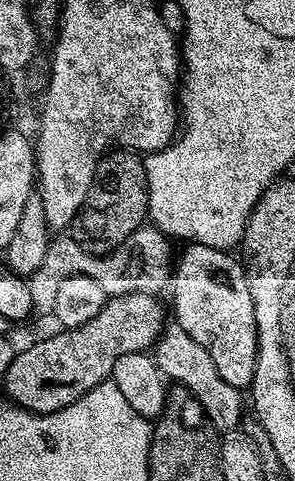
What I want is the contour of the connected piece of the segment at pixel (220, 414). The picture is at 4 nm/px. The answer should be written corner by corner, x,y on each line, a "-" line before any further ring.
178,325
164,326
162,335
155,341
153,358
160,371
172,384
189,389
189,393
197,397
201,409
205,409
207,419
216,432
234,431
242,424
239,423
243,419
240,388
224,381
221,373
217,373
217,365
213,365
213,357
209,357
209,353
205,353
205,349
201,349
201,345
197,345
197,341
193,341
193,337
185,333
185,329

